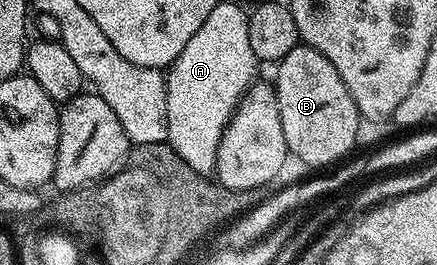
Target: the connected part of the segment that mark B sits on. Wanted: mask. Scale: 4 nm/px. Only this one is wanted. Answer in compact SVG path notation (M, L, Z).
M298 45L286 53L275 71L278 113L282 113L282 133L289 152L312 167L339 164L339 159L355 145L362 120L342 77L338 77L338 69L314 48Z

